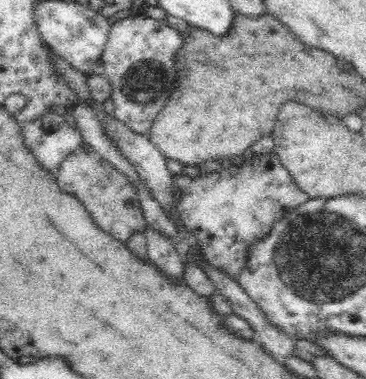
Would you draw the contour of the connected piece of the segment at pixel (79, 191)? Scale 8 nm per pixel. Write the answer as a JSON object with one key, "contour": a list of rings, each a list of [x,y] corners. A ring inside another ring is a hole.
{"contour":[[[85,141],[79,145],[70,156],[61,162],[55,172],[59,189],[75,195],[85,205],[87,212],[101,230],[126,244],[134,232],[143,233],[148,227],[141,210],[140,200],[137,198],[136,188],[129,182],[127,176],[117,171]]]}

